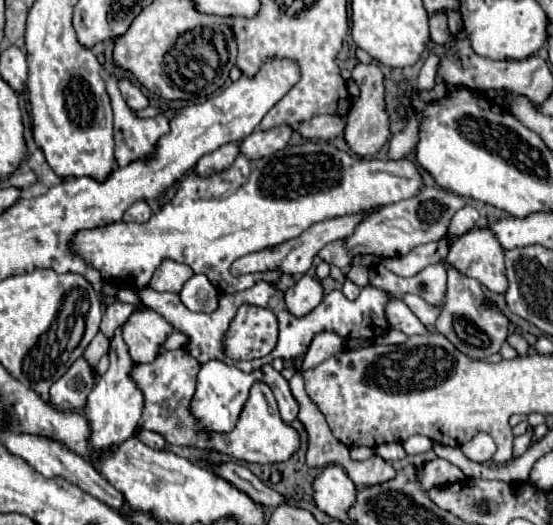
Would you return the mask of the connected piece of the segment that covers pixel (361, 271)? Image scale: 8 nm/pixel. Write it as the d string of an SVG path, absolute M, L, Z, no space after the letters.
M353 266L351 270L349 270L349 274L347 274L347 278L351 280L351 282L355 282L357 286L367 286L369 284L369 280L367 280L367 266Z

